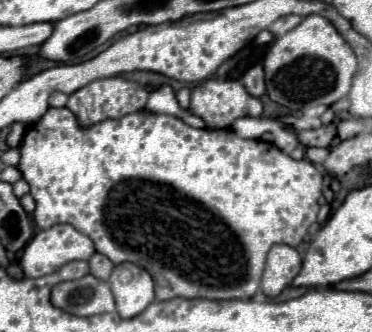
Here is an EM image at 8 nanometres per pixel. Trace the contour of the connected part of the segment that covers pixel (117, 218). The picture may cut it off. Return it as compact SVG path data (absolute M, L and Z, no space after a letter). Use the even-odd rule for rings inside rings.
M48 108L48 112L34 124L28 126L22 144L20 144L20 162L16 166L22 172L22 178L30 184L30 194L36 200L34 222L40 230L50 228L54 224L72 224L82 234L90 236L96 252L108 256L114 264L132 262L144 266L152 274L154 282L154 302L168 302L170 298L214 298L214 300L254 300L254 302L281 302L276 298L268 298L262 292L262 270L264 260L272 244L288 244L298 246L306 236L308 228L316 222L318 214L318 196L322 194L320 170L308 160L292 160L288 154L280 152L274 144L264 140L244 140L238 138L230 128L224 130L206 130L192 128L184 124L180 118L170 114L148 114L146 110L126 114L118 120L104 120L92 124L88 128L80 126L76 116L68 108Z

